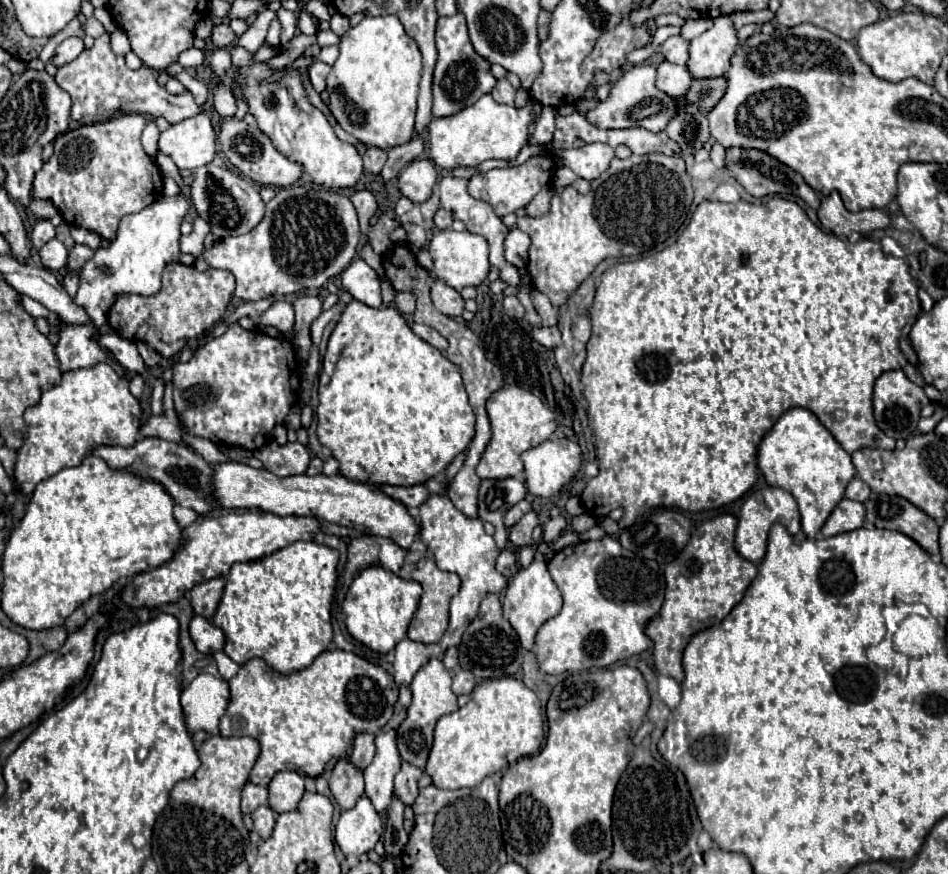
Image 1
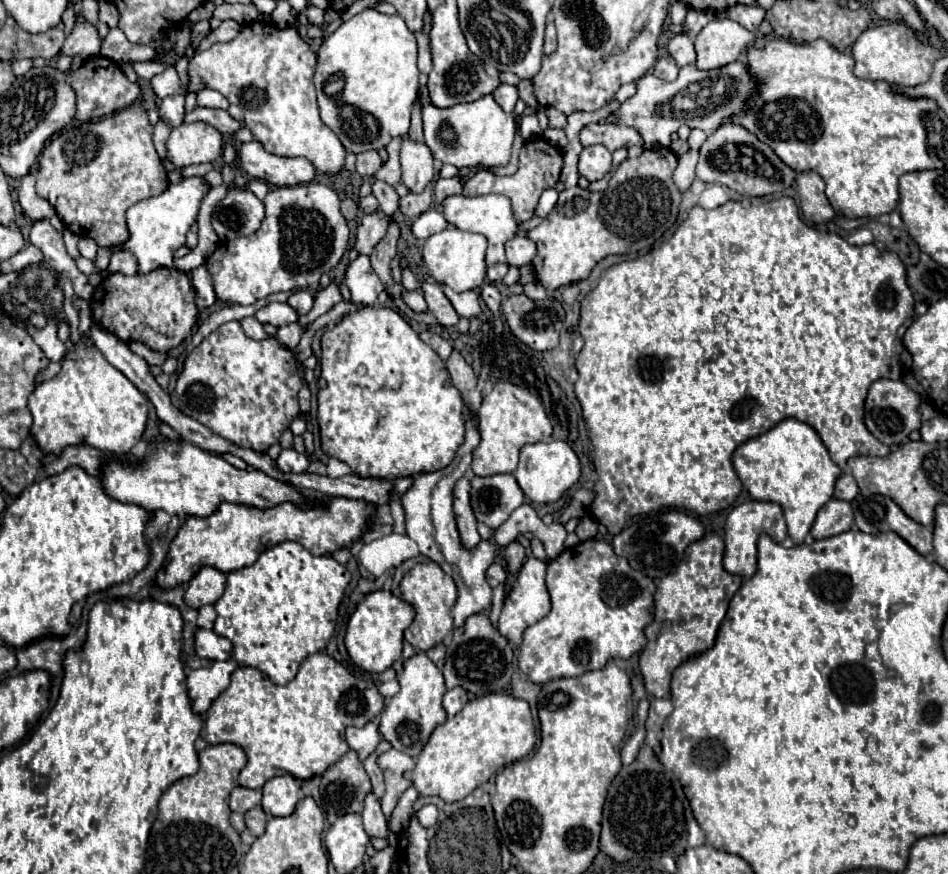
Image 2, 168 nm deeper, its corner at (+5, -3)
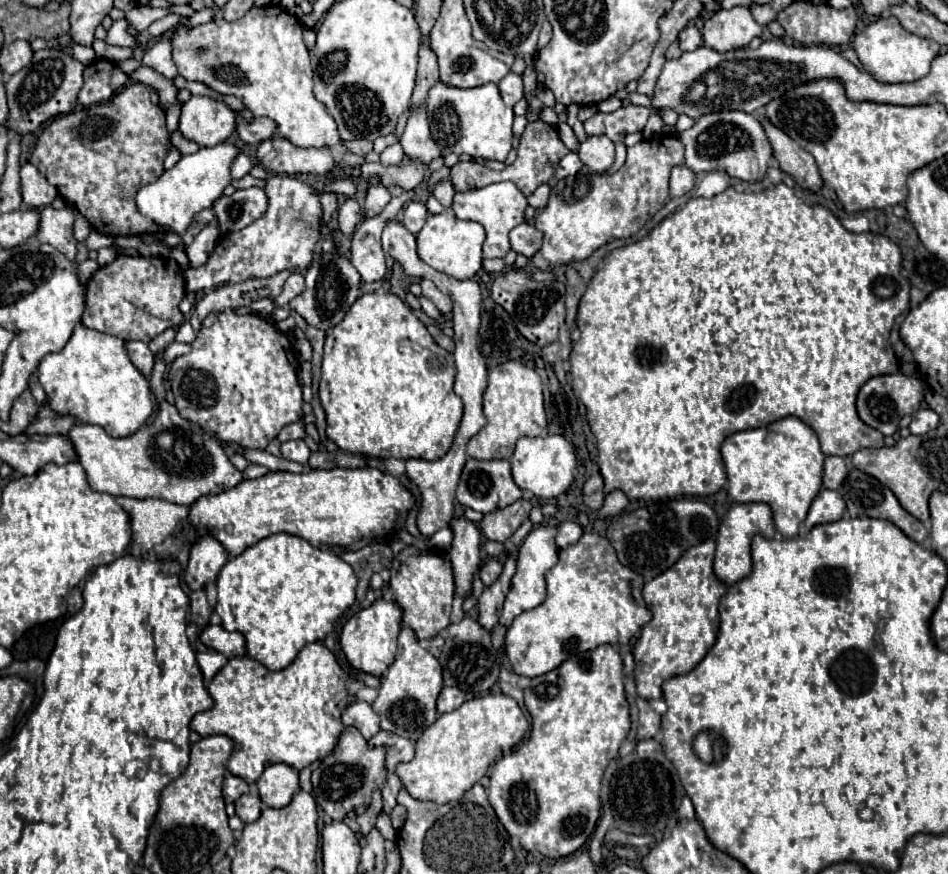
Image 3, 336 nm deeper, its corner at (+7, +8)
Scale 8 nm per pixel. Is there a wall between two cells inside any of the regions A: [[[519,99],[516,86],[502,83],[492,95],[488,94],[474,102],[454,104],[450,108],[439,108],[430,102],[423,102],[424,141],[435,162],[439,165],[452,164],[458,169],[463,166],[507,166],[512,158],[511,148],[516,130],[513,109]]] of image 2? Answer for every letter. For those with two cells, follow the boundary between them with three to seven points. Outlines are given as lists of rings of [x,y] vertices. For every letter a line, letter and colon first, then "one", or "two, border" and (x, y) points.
A: two, border (492, 94), (496, 103), (505, 112), (513, 115)

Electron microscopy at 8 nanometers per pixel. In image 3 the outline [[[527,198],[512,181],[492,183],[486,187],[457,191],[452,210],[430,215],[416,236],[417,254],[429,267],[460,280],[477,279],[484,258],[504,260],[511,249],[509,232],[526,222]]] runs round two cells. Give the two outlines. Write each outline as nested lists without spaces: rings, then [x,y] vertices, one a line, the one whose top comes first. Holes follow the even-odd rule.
[[[501,181],[478,189],[457,191],[452,201],[452,213],[456,215],[457,219],[476,221],[484,227],[486,231],[486,238],[482,246],[484,258],[504,260],[511,249],[509,232],[516,225],[526,222],[525,209],[527,206],[527,198],[519,192],[512,181]]]
[[[452,210],[430,215],[416,236],[417,254],[429,267],[460,280],[477,279],[482,273],[484,227],[476,221],[457,219]]]

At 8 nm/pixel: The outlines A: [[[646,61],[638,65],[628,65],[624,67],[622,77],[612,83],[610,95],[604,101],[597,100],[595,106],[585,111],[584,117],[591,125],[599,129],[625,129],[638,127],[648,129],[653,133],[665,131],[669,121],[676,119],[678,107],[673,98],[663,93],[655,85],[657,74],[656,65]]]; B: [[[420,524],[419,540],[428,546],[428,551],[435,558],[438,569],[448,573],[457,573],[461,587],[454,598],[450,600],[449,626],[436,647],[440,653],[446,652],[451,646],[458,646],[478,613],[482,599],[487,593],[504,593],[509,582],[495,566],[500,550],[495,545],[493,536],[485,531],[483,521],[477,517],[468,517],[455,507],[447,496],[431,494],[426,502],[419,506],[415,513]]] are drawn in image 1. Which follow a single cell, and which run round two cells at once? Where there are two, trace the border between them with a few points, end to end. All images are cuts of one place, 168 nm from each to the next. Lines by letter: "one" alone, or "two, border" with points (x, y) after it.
A: one
B: one

